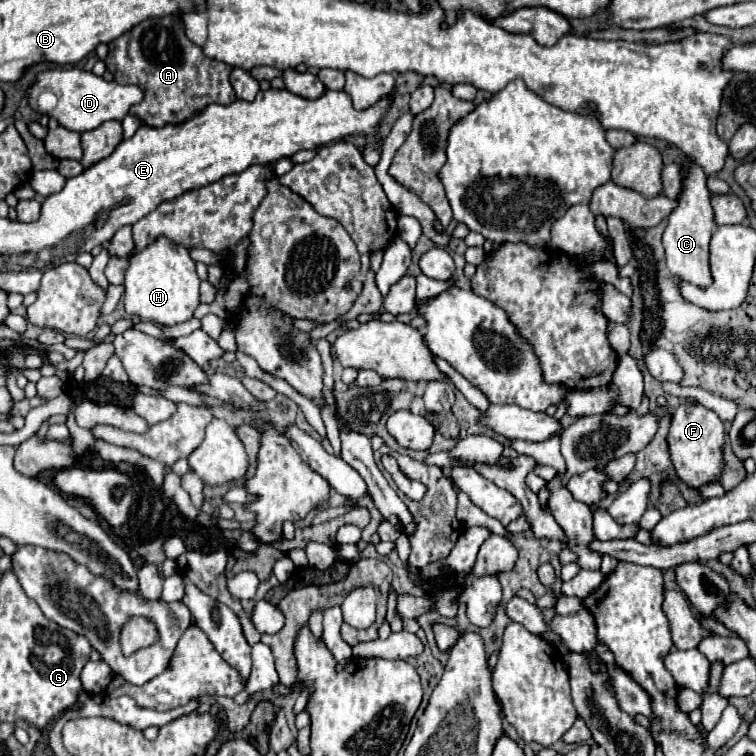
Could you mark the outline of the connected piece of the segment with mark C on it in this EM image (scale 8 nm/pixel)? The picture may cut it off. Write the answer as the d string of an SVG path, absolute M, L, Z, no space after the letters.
M690 161L688 167L684 167L684 193L678 199L678 207L668 219L668 227L664 231L664 251L666 251L666 267L670 271L670 277L678 281L686 281L692 285L698 285L702 289L712 285L712 275L710 275L710 237L716 227L714 223L714 213L710 205L710 191L706 187L706 175L704 171Z

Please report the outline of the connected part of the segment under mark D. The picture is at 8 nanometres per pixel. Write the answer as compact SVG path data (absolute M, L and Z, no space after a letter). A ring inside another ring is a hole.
M70 67L70 69L50 69L38 75L36 85L30 87L30 107L38 109L38 97L50 91L58 97L56 107L50 111L50 115L54 119L58 119L58 123L70 131L92 131L98 129L102 123L106 121L122 121L130 107L140 103L144 99L144 93L140 87L136 85L120 85L116 81L104 81L102 77L88 73L84 69L78 67Z

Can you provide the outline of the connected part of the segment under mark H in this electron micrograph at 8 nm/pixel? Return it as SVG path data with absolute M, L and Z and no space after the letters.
M158 237L142 253L130 259L124 287L126 313L156 325L184 323L194 317L194 311L200 305L200 277L196 275L196 263L184 247L166 237Z

